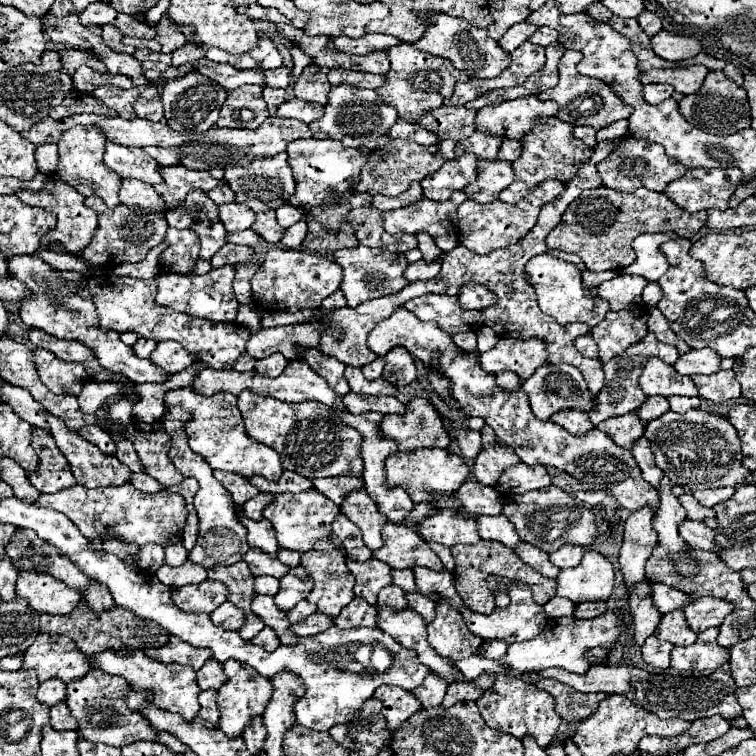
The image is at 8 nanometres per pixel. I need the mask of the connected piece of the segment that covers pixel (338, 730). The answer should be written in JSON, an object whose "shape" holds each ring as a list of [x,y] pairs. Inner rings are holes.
{"shape":[[[335,724],[335,726],[329,730],[329,734],[331,734],[331,738],[333,738],[335,742],[339,742],[341,746],[357,752],[357,742],[355,742],[353,736],[349,736],[349,728],[351,728],[349,724]]]}

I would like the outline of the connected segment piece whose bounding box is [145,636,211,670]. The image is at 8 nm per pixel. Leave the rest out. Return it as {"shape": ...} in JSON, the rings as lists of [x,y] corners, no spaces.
{"shape":[[[169,636],[167,644],[161,646],[161,648],[149,648],[145,650],[145,654],[153,660],[159,660],[163,664],[185,664],[185,666],[191,666],[193,670],[199,670],[209,658],[211,658],[211,652],[207,648],[195,648],[195,646],[189,646],[187,642],[175,638],[175,636]]]}

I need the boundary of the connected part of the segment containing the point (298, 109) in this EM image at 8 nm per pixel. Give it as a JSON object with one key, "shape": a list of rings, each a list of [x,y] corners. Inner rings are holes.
{"shape":[[[291,98],[291,100],[285,100],[277,108],[277,116],[279,118],[299,118],[305,124],[311,124],[313,120],[319,120],[323,116],[323,106],[317,102],[305,102],[299,98]]]}

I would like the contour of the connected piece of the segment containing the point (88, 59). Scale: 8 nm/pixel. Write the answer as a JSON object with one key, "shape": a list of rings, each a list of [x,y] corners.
{"shape":[[[65,48],[65,50],[60,51],[60,59],[61,64],[63,64],[63,68],[69,72],[69,74],[73,74],[79,66],[89,66],[89,68],[93,68],[95,72],[103,72],[105,68],[103,68],[103,64],[95,58],[95,56],[91,56],[91,52],[83,52],[83,50],[73,50],[73,48]]]}

